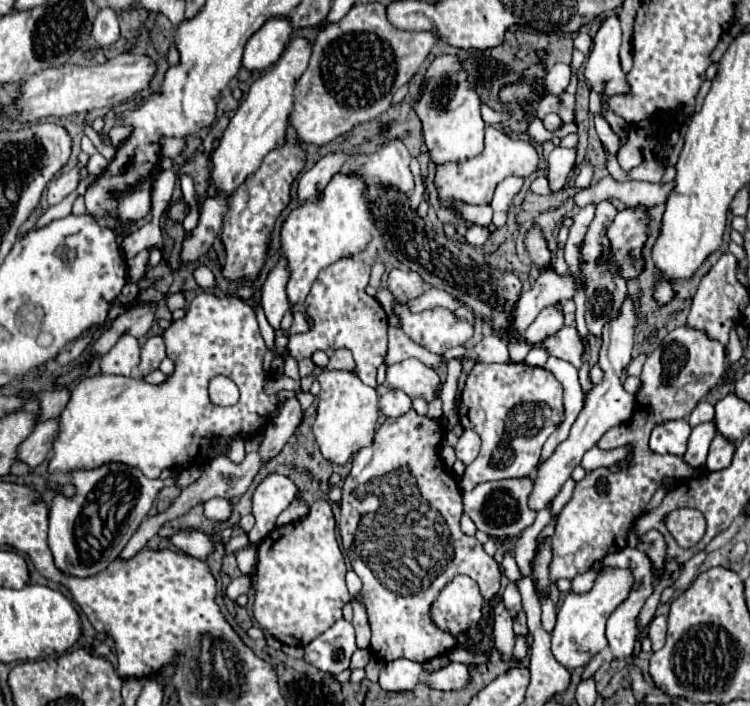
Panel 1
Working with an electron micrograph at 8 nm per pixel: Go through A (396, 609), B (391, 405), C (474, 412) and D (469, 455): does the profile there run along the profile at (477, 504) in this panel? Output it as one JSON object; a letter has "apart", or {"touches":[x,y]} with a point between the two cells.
{"A":{"touches":[462,502]},"B":"apart","C":{"touches":[497,480]},"D":"apart"}

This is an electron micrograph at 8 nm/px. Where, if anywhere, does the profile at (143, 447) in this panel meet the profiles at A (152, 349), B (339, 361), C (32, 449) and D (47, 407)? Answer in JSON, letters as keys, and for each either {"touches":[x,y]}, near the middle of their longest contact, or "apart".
{"A":{"touches":[164,345]},"B":"apart","C":{"touches":[55,439]},"D":{"touches":[67,403]}}

